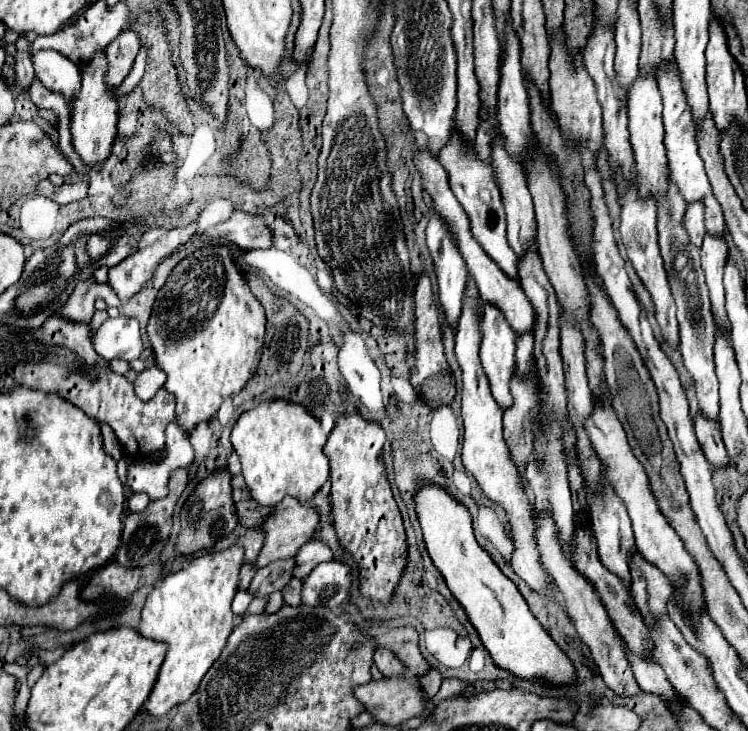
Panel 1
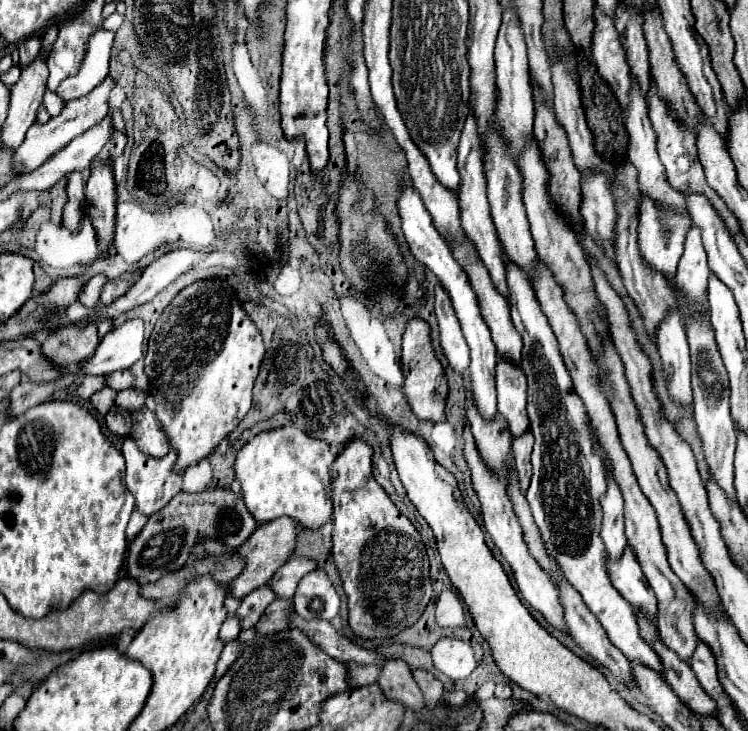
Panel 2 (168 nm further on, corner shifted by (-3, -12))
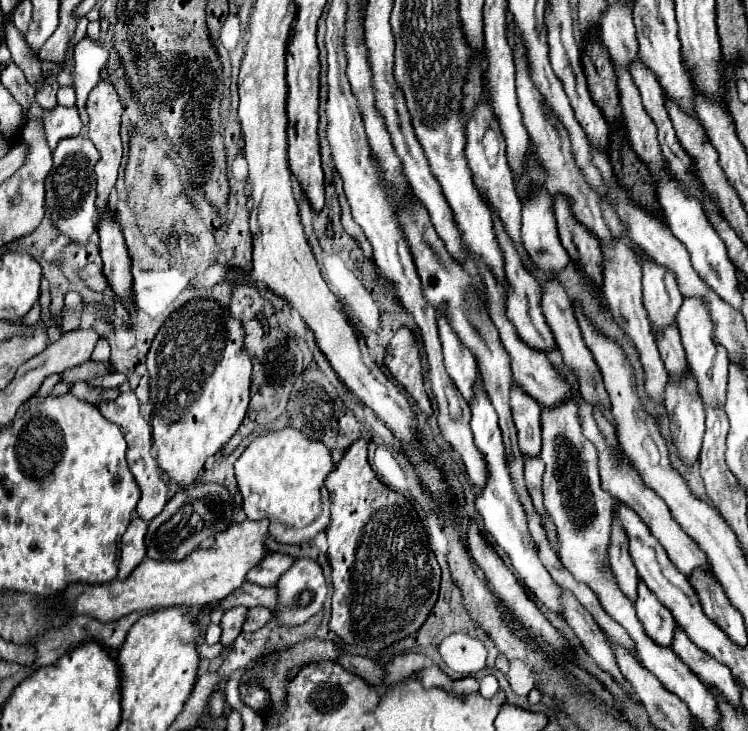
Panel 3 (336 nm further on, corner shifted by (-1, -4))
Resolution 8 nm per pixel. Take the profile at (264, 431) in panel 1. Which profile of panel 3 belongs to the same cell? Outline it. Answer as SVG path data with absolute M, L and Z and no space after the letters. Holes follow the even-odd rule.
M295 428L263 434L235 462L235 480L249 520L269 520L269 536L283 544L311 542L329 526L329 492L325 478L333 470L331 452Z

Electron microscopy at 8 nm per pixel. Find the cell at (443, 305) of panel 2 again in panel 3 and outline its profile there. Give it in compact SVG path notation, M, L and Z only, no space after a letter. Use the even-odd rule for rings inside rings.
M437 316L439 320L439 338L443 344L443 354L445 354L445 368L449 376L453 378L457 390L463 394L467 402L473 400L473 386L479 380L479 368L475 364L475 358L463 344L459 344L459 338L455 332L451 332L451 324L443 320L443 316Z

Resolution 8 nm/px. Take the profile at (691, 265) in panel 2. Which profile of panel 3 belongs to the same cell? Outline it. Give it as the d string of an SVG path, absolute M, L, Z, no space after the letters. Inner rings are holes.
M685 298L683 306L677 316L677 328L681 332L681 340L687 352L687 362L691 368L693 378L699 386L699 396L705 406L711 408L723 408L727 402L727 372L729 372L729 358L721 344L715 342L711 316L707 316L707 308L703 308L701 300Z

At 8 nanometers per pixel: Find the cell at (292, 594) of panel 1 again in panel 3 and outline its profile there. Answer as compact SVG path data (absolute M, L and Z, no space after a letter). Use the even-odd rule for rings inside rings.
M255 606L247 610L245 622L243 622L243 632L255 632L263 628L271 620L271 610L265 606Z

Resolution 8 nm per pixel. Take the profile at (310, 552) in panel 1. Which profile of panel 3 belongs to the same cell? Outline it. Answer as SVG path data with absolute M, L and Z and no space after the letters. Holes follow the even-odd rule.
M267 554L261 564L257 564L255 568L251 568L251 572L247 572L247 582L259 584L259 586L275 586L275 580L279 580L279 576L295 562L293 556L287 554Z

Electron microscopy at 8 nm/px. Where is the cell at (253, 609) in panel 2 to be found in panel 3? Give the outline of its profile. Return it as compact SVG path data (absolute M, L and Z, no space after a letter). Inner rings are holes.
M231 608L223 614L219 626L221 626L221 644L229 646L233 644L233 640L241 634L241 624L245 620L245 612L247 608Z

